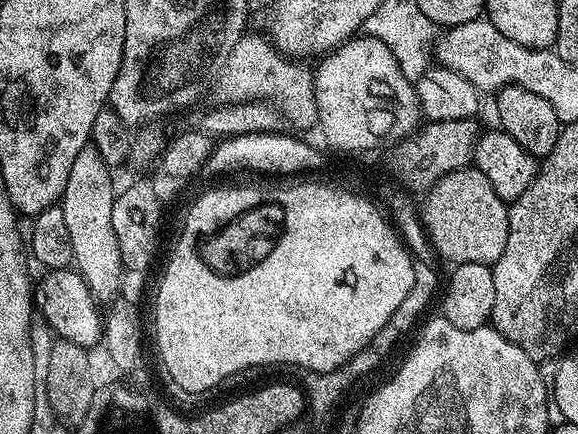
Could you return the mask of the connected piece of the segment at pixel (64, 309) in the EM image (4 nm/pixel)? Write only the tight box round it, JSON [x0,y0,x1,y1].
[33,267,104,347]

